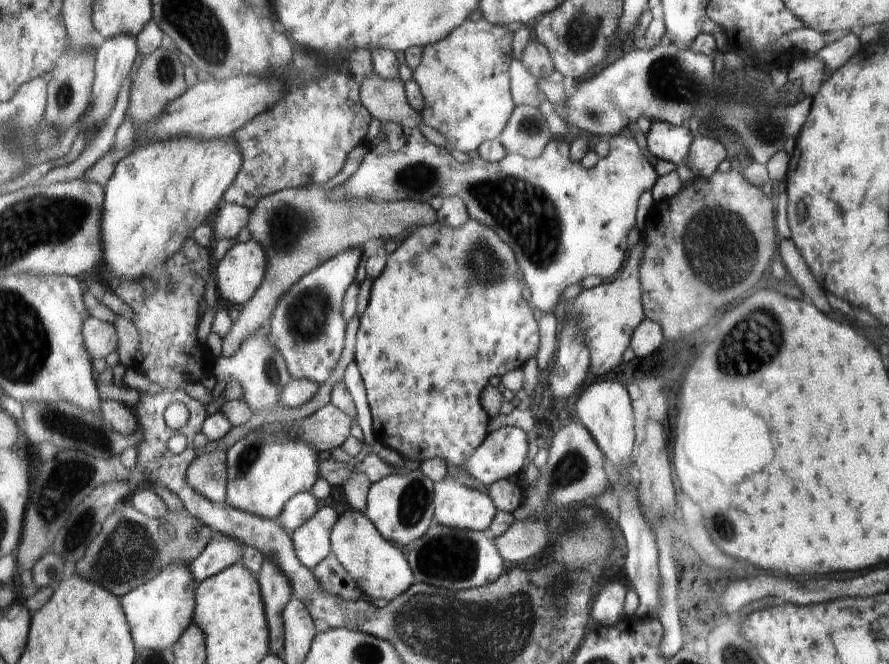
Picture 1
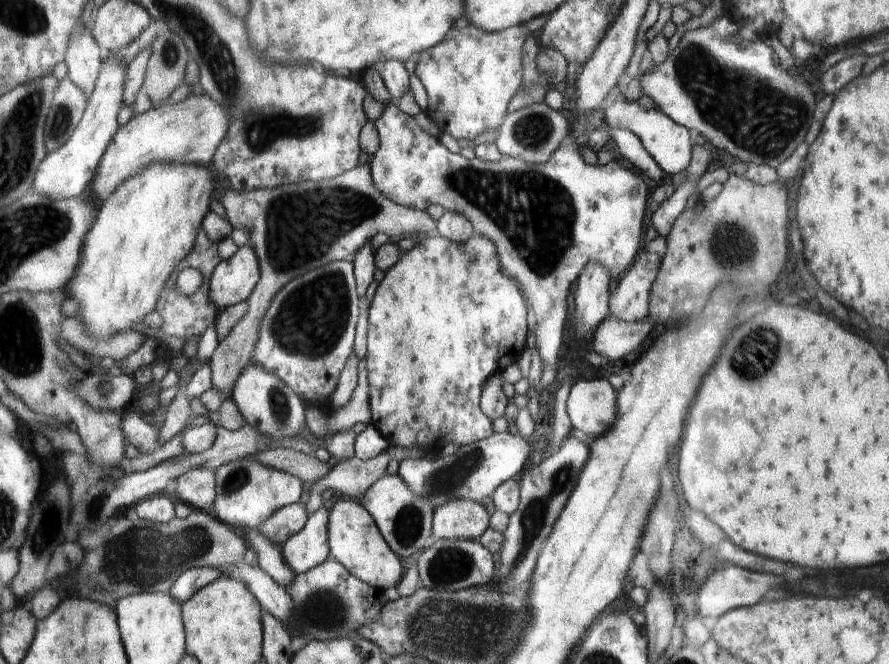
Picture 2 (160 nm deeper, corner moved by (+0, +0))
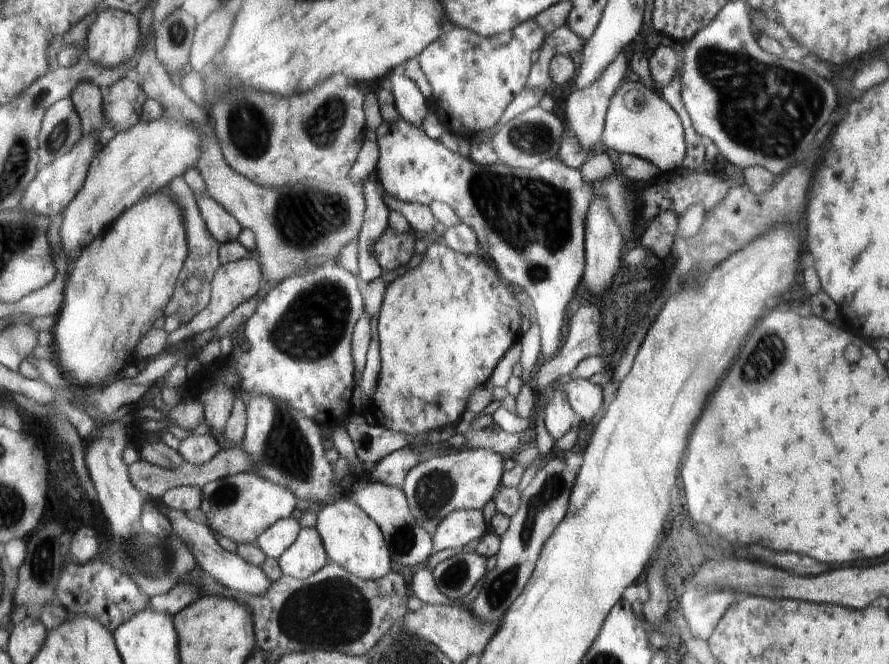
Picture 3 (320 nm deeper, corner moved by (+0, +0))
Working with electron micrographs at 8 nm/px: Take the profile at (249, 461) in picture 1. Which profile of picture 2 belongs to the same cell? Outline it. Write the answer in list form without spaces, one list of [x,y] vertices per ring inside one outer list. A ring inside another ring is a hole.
[[[244,457],[230,461],[228,464],[215,470],[216,496],[214,497],[212,515],[229,525],[232,529],[239,531],[244,528],[246,531],[259,531],[261,524],[276,514],[282,507],[298,503],[302,498],[302,482],[297,476],[281,470],[262,466],[256,459]]]

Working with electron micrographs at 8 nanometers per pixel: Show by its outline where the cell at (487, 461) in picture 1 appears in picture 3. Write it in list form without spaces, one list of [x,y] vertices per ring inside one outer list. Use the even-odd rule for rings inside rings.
[[[468,449],[448,455],[434,456],[418,464],[405,476],[401,486],[416,520],[430,534],[436,532],[441,520],[460,509],[483,510],[500,488],[504,458],[488,449]]]

